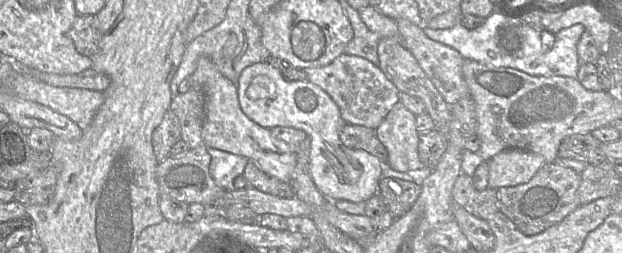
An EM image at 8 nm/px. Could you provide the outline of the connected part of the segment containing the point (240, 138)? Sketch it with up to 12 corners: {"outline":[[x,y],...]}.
{"outline":[[207,56],[191,78],[205,97],[203,144],[289,183],[298,145],[248,118],[237,86]]}

